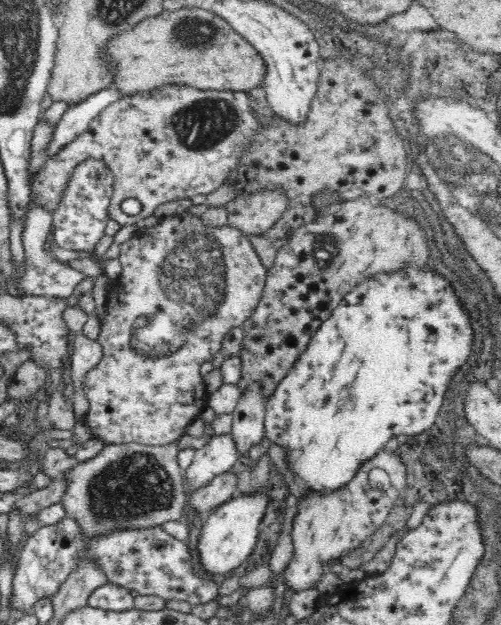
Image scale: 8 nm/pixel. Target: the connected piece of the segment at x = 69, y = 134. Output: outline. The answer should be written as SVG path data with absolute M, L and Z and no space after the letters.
M113 81L109 87L99 89L97 93L87 95L87 99L83 99L77 105L69 105L69 109L65 111L65 115L61 117L61 121L55 125L55 135L49 147L49 157L53 153L57 153L57 149L61 149L65 143L73 141L75 137L79 137L81 133L87 131L89 123L99 117L109 105L117 103L123 97L119 85Z

